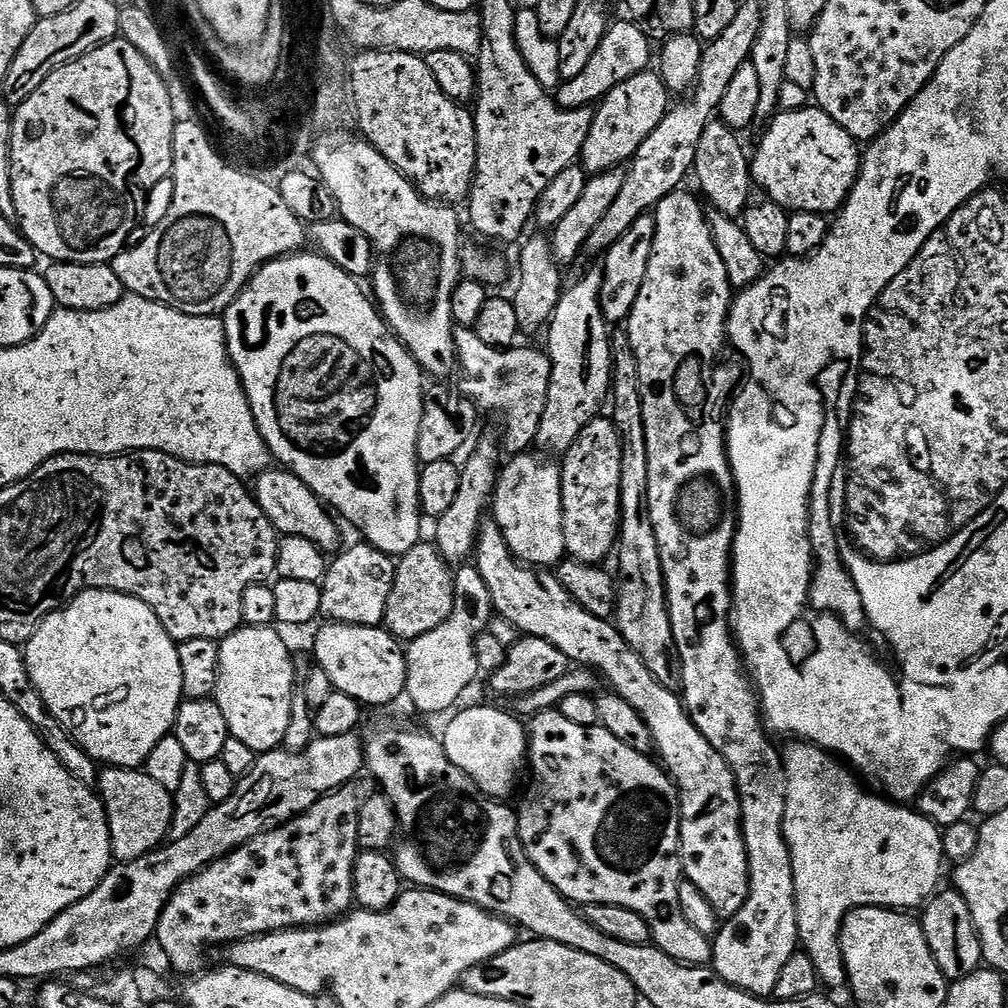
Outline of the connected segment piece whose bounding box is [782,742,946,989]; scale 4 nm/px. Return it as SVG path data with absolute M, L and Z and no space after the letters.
M807 742L792 743L796 744L782 752L788 779L784 837L792 859L800 944L810 962L814 962L820 984L843 989L848 982L848 971L840 949L840 931L845 918L856 908L893 907L904 910L919 909L927 904L937 891L940 867L946 864L944 841L941 829L919 811L912 809L911 812L908 809L911 807L903 803L867 792L856 781L857 773L833 753Z

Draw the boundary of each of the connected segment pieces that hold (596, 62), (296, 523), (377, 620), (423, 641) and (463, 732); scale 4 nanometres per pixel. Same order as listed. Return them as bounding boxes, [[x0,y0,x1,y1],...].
[[554,18,654,108],[254,471,341,554],[320,543,397,628],[406,566,494,712],[442,708,528,801]]

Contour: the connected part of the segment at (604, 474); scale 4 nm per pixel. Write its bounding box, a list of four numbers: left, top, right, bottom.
[560,414,624,565]

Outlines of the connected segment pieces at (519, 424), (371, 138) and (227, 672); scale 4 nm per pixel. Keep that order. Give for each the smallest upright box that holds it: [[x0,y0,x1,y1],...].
[[453,327,552,455],[350,50,476,206],[215,627,298,754]]

